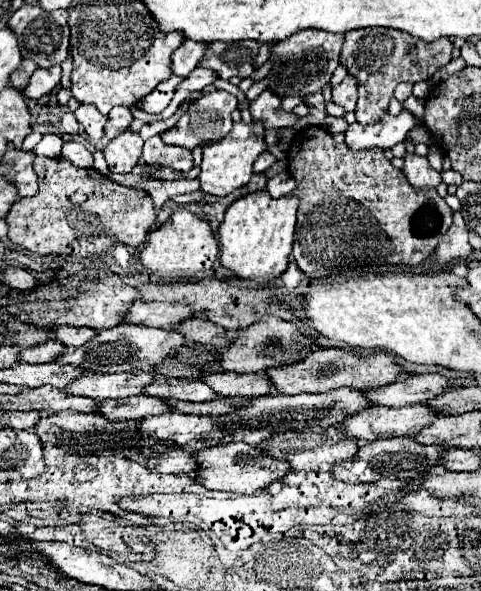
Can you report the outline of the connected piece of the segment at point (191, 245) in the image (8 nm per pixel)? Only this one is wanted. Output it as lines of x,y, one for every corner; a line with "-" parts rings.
178,208
160,228
148,234
140,250
140,260
152,274
156,274
164,282
174,280
194,280
202,272
210,270
218,254
218,240
212,234
212,228
200,216
188,212
186,208

